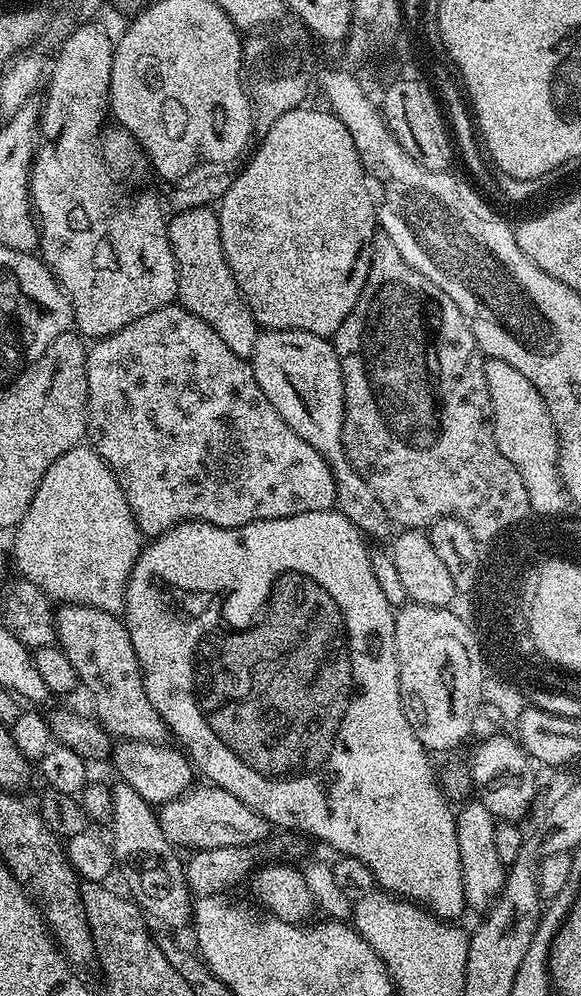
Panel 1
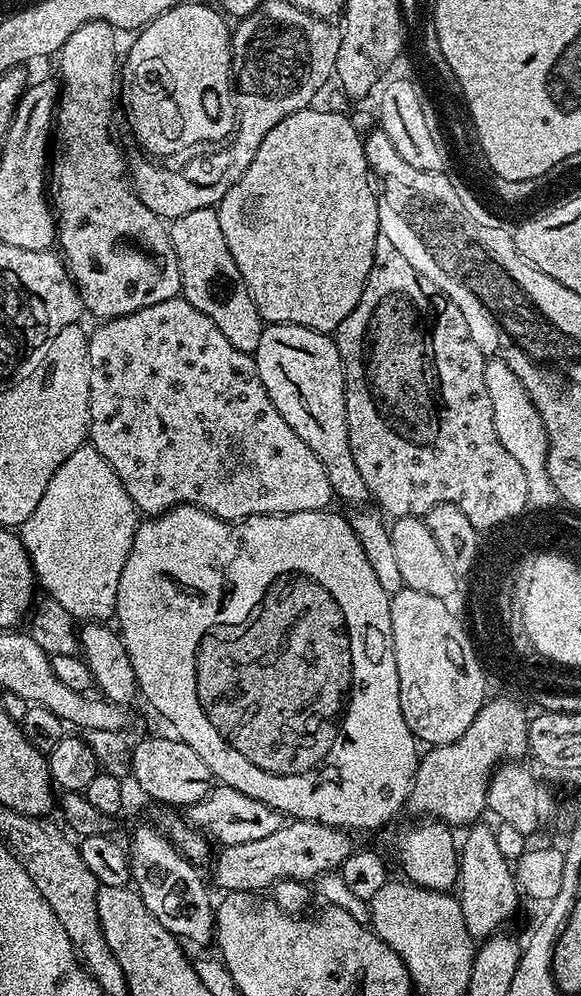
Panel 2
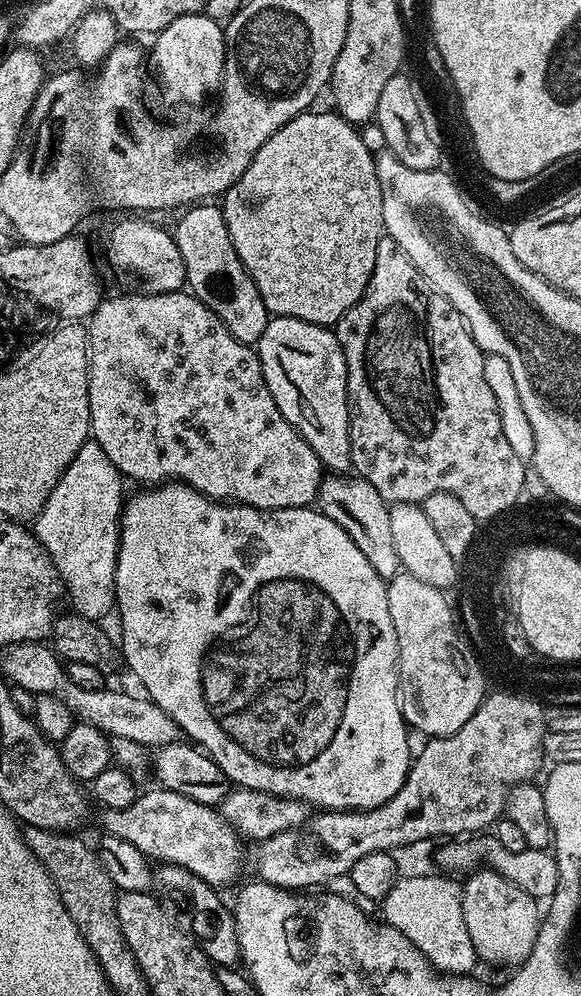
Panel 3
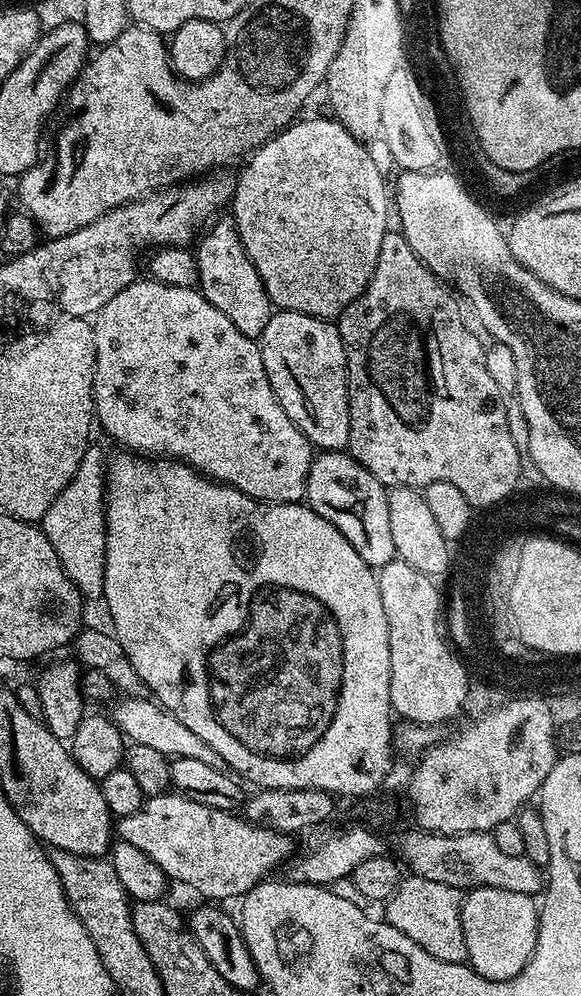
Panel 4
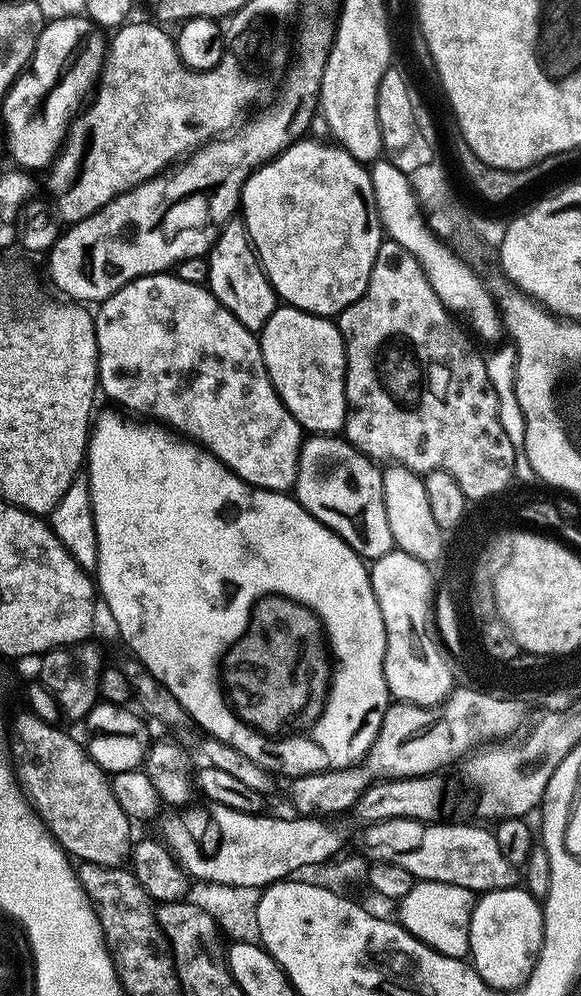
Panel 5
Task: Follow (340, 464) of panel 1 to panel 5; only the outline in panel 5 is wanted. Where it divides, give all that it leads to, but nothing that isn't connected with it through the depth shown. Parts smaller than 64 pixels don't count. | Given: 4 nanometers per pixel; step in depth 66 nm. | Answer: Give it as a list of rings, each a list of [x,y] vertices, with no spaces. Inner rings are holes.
[[[278,306],[258,339],[270,382],[301,429],[318,436],[343,433],[348,403],[344,393],[344,339],[339,327],[327,316]]]

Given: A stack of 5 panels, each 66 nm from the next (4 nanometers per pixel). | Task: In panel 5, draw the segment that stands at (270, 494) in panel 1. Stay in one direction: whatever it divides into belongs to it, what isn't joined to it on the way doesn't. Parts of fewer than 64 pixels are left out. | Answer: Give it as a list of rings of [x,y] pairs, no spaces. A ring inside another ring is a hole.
[[[171,271],[155,272],[149,276],[139,276],[131,280],[126,286],[122,286],[110,298],[99,301],[95,309],[96,341],[98,342],[98,388],[113,400],[117,409],[131,414],[136,418],[147,418],[152,422],[159,422],[167,426],[173,433],[187,438],[204,448],[211,456],[221,461],[234,475],[242,478],[245,484],[253,484],[255,488],[265,488],[271,492],[288,492],[295,489],[296,475],[298,474],[298,462],[300,458],[300,446],[302,443],[302,429],[300,423],[286,410],[280,395],[274,390],[270,382],[270,374],[266,370],[266,362],[262,362],[262,350],[257,333],[246,330],[218,298],[208,291],[207,287],[194,282],[182,282]]]

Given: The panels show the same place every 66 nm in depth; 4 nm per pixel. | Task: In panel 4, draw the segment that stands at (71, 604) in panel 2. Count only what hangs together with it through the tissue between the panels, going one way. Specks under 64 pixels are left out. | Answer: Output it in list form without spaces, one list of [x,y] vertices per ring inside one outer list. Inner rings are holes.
[[[90,446],[82,454],[82,462],[78,462],[74,478],[70,478],[70,482],[66,482],[54,502],[50,502],[50,510],[46,510],[42,521],[46,538],[50,546],[54,546],[54,554],[58,554],[58,562],[62,562],[62,570],[66,570],[81,596],[89,601],[99,601],[104,594],[108,529],[104,517],[105,499],[106,456],[103,456],[96,446]]]

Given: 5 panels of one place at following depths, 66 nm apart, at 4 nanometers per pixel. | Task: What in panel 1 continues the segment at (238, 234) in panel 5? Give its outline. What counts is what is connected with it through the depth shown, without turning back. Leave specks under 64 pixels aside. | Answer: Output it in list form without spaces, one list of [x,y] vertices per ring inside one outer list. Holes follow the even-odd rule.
[[[211,207],[186,208],[168,220],[168,237],[176,259],[176,295],[190,314],[202,318],[234,354],[251,358],[262,331],[240,295],[240,287],[222,250],[220,217]]]

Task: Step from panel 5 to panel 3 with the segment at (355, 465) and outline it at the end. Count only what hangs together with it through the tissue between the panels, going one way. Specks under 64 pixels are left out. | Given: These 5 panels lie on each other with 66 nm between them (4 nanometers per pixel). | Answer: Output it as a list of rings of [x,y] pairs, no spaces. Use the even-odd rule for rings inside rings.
[[[328,474],[321,479],[318,497],[319,511],[338,522],[340,530],[354,538],[354,546],[366,554],[366,562],[378,570],[378,574],[391,578],[401,571],[400,559],[394,550],[394,537],[390,530],[390,514],[388,503],[366,482],[355,474]]]

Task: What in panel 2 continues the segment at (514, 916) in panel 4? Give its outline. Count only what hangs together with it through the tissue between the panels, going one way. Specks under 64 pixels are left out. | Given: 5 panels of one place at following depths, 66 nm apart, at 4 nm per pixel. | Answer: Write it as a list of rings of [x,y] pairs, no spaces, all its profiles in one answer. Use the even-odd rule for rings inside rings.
[[[477,822],[467,829],[458,848],[458,871],[456,888],[462,906],[462,918],[466,918],[466,930],[473,938],[487,938],[497,935],[500,928],[516,912],[522,901],[522,893],[516,883],[510,861],[502,858],[498,851],[495,831],[484,822]]]

